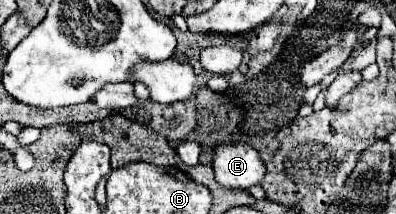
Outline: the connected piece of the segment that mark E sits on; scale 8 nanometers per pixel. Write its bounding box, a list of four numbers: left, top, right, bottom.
[212,144,266,190]

